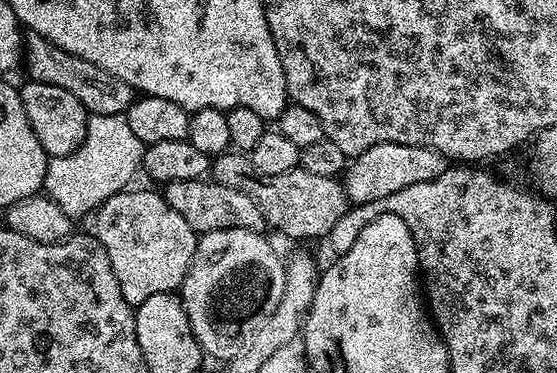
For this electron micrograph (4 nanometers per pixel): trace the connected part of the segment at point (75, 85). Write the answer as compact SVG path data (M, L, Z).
M36 33L26 34L22 64L25 69L27 65L26 76L30 80L53 83L53 87L61 87L64 91L71 92L76 99L81 99L81 103L91 115L126 114L137 96L136 90L132 89L129 83L117 79L117 75L109 75L109 71L97 67L97 63L89 63L85 59L77 59L77 55L69 55L69 51L57 47L52 41Z

